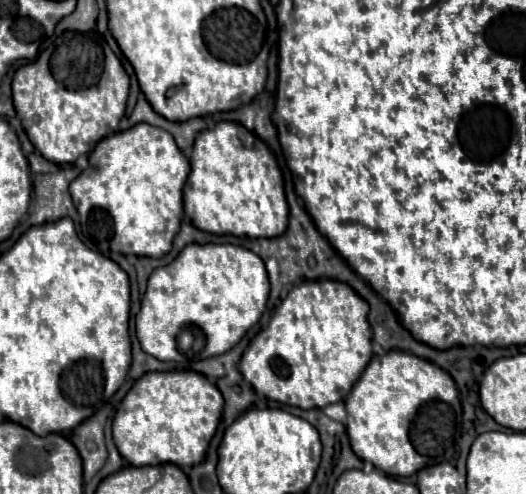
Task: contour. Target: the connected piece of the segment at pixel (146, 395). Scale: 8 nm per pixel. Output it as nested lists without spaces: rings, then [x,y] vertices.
[[[176,370],[176,372],[150,372],[144,374],[126,398],[120,402],[112,422],[114,444],[124,460],[132,466],[158,466],[158,464],[178,464],[178,466],[196,466],[206,458],[208,444],[216,434],[220,414],[222,414],[222,394],[220,390],[208,382],[206,376],[192,370]]]

